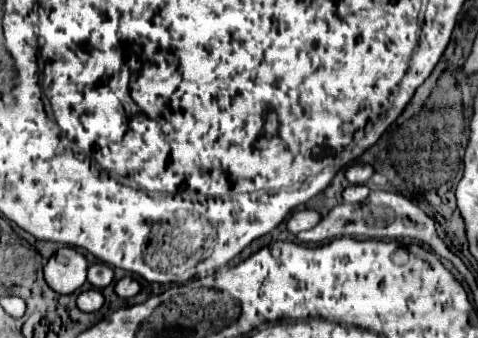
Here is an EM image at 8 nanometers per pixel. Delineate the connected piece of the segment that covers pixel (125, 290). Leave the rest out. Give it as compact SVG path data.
M126 276L126 278L122 278L122 280L116 282L116 294L120 298L132 298L138 292L140 292L140 284L138 284L138 280L134 280L130 276Z

